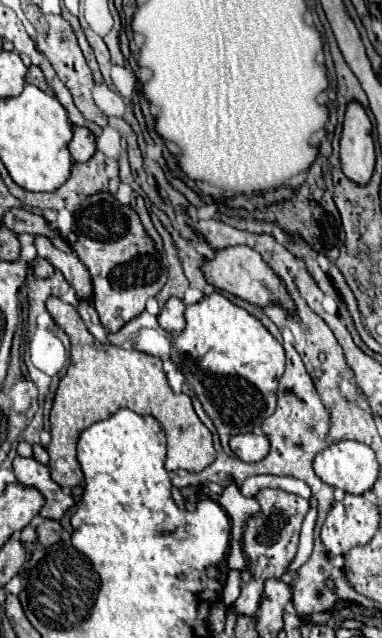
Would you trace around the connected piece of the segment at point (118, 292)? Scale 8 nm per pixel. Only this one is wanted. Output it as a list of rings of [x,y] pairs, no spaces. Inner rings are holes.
[[[110,192],[88,196],[74,212],[72,230],[78,236],[72,248],[92,276],[100,322],[108,332],[118,332],[126,322],[144,312],[146,300],[156,296],[166,284],[168,272],[154,240],[144,230],[138,212],[132,206],[122,206]]]

